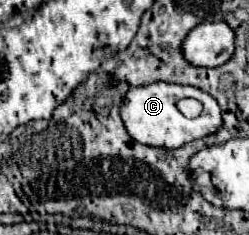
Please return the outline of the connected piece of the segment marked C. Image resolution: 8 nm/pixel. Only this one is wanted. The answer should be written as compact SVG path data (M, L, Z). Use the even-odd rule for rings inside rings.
M154 82L150 86L140 86L140 88L130 88L126 98L122 100L120 106L120 116L124 120L124 126L128 134L146 146L156 146L156 148L180 148L188 142L200 140L204 136L216 134L220 130L222 122L222 110L218 102L204 90L194 88L194 86L182 86L182 84L166 84L166 82ZM182 98L198 98L204 104L204 110L198 118L186 118L176 102Z

